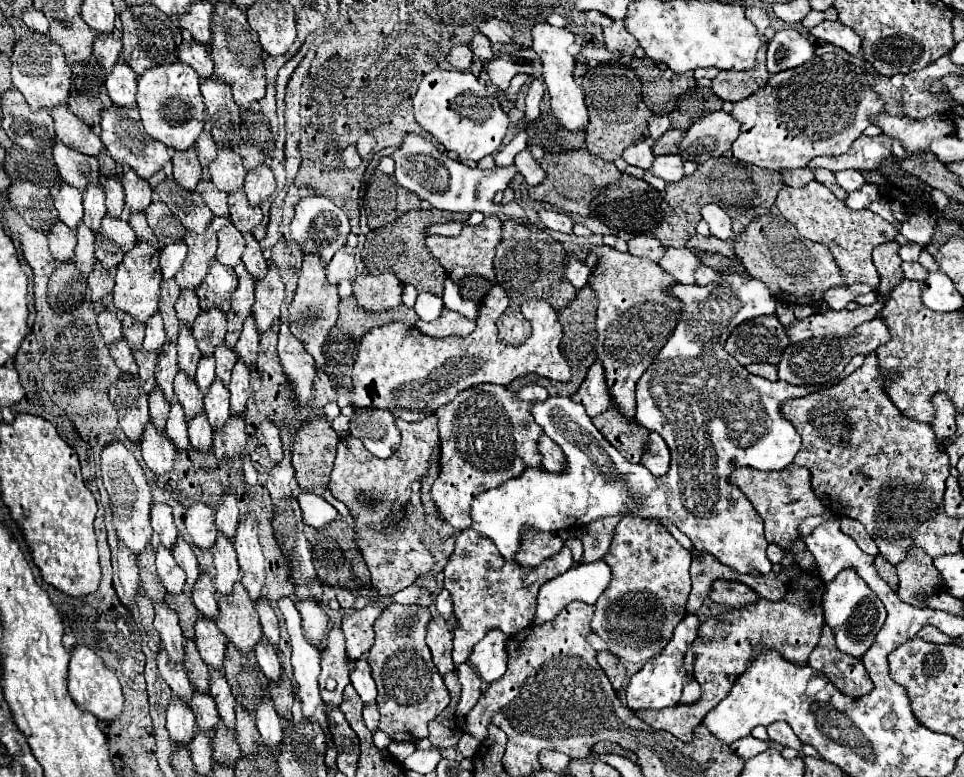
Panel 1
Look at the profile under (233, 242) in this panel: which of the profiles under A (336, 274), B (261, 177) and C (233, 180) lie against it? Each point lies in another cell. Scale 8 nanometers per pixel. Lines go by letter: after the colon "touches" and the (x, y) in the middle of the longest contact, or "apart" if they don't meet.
A: apart
B: apart
C: apart

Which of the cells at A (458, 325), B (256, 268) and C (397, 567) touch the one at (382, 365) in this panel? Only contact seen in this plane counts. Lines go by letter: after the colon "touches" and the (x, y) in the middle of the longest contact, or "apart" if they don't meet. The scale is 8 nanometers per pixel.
A: touches (446, 336)
B: apart
C: touches (416, 420)

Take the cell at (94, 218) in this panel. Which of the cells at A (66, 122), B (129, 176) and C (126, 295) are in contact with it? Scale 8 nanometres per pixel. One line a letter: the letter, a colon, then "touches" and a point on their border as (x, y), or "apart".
A: apart
B: apart
C: apart

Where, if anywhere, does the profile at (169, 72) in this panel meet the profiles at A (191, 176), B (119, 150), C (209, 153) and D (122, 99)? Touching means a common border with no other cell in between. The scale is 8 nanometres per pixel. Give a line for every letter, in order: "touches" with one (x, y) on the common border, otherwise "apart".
A: touches (183, 150)
B: touches (148, 133)
C: touches (198, 135)
D: touches (136, 91)

